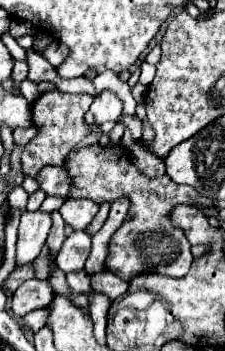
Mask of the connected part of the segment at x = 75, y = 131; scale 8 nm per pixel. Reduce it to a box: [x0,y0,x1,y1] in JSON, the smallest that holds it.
[21,90,100,178]

